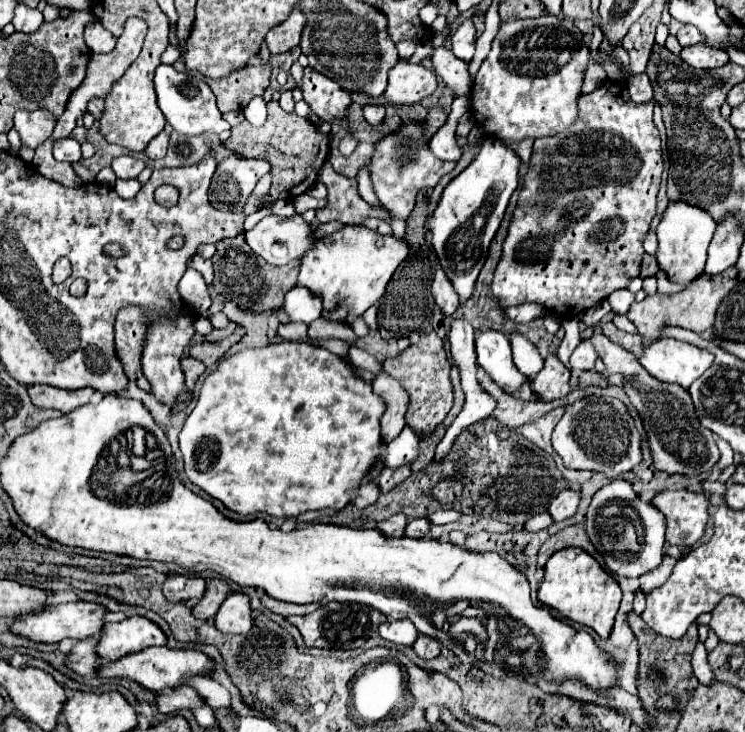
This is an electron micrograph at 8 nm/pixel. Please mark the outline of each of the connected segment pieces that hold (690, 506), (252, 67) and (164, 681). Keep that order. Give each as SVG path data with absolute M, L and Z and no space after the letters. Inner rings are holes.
M685 488L665 490L655 494L651 504L655 504L655 508L665 516L667 544L691 546L703 536L705 524L709 520L709 502L705 494L695 494Z
M259 54L249 58L243 70L235 70L223 78L203 78L213 94L217 96L217 106L221 114L243 110L255 96L261 96L269 86L271 78L271 62L261 60Z
M151 646L147 650L127 654L127 658L119 658L111 664L101 664L95 676L97 678L129 678L147 690L163 692L163 690L169 690L169 688L183 684L185 678L189 678L189 676L205 674L211 668L211 664L213 662L197 650L171 650L167 646Z

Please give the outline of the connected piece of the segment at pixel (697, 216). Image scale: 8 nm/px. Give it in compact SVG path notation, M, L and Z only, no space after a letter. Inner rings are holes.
M673 202L667 206L663 220L657 226L659 248L655 256L657 256L659 268L667 274L671 282L689 284L701 276L707 260L707 246L713 238L713 232L715 232L715 222L705 210L683 202Z

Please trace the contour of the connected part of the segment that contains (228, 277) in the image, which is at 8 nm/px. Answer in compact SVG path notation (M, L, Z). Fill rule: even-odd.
M239 238L233 240L221 240L217 242L217 252L213 256L213 268L215 268L215 278L213 278L213 288L217 294L225 296L227 300L235 302L241 310L245 312L269 312L275 310L279 312L279 322L287 324L291 322L287 314L283 312L283 298L285 294L297 284L297 274L299 274L299 262L291 262L287 266L271 266L263 262L263 258L255 254L245 254L245 242Z

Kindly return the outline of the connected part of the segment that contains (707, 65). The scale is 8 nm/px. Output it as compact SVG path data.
M703 42L697 44L697 46L683 48L683 52L679 56L683 58L683 62L687 62L687 66L693 66L693 68L699 68L699 70L719 68L719 66L725 66L729 62L725 50L711 48L707 44L703 44Z

